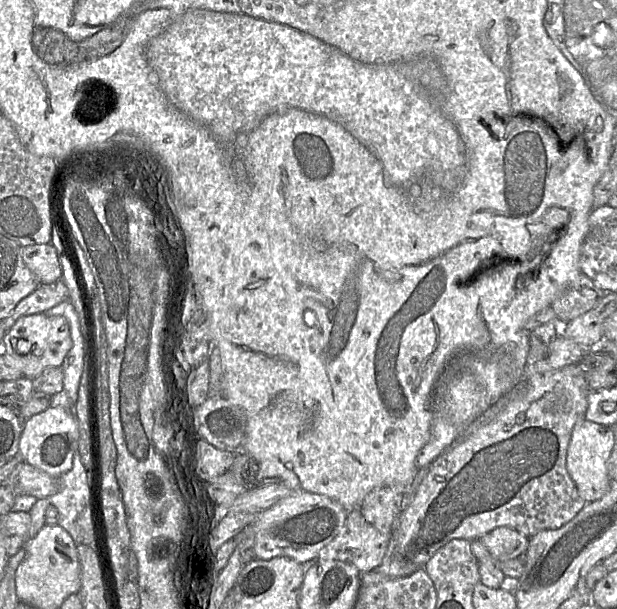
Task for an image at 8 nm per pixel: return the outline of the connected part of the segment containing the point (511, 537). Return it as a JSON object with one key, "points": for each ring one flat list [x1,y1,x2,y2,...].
{"points":[[509,527,495,528,478,540,497,561,521,557,529,545,527,536]]}

